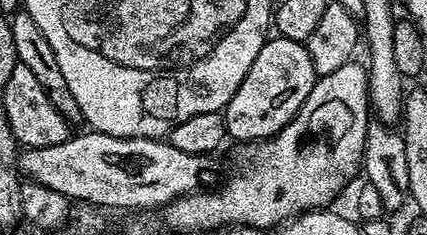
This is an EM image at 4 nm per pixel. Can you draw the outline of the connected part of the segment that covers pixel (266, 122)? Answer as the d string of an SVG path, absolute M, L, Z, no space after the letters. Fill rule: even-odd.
M279 37L269 38L262 45L258 57L254 57L250 73L242 77L238 93L234 93L234 97L230 97L224 107L222 114L226 121L228 139L263 141L271 135L277 135L298 113L310 89L314 89L317 78L305 44Z

